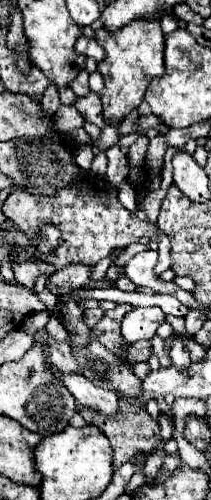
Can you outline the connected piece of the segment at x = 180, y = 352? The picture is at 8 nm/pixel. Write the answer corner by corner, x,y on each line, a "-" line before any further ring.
181,337
173,343
173,347
171,347
169,355
171,355
171,361
173,361
173,365
175,365
177,369
181,369
181,371
189,369
191,359
189,359
189,351
187,351
187,349
185,349
185,345
181,343

